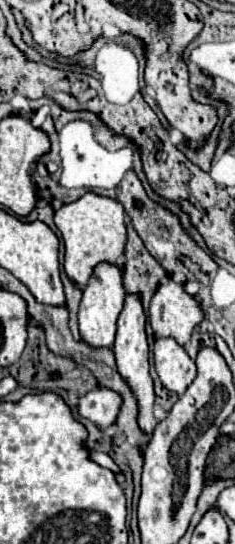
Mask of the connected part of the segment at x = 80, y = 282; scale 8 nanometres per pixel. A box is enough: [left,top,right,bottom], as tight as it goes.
[55,193,127,291]

